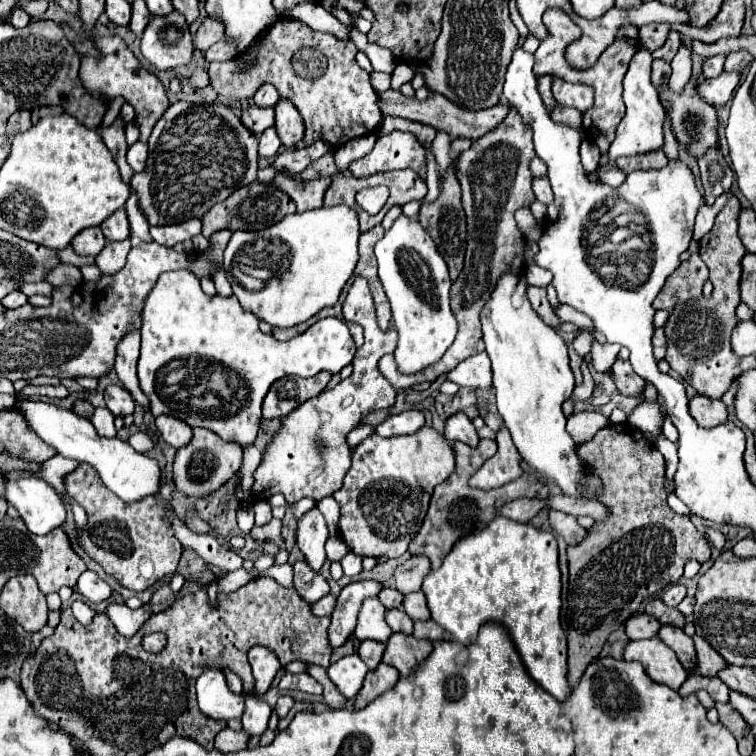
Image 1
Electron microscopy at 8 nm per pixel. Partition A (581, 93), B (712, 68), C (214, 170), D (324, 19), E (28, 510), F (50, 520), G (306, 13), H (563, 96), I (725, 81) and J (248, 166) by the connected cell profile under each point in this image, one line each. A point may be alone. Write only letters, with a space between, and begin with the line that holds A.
A H
B
C J
D G
E F
I

